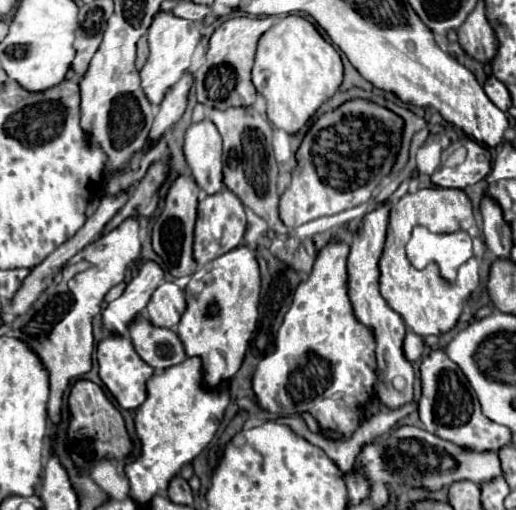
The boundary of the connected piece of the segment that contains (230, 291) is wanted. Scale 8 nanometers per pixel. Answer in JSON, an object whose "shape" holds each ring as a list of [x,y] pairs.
{"shape":[[[249,245],[237,247],[237,251],[229,251],[229,255],[221,255],[213,259],[213,263],[207,263],[201,267],[191,281],[185,287],[187,295],[187,309],[181,315],[181,321],[177,325],[177,335],[181,337],[187,357],[201,357],[203,359],[203,385],[217,387],[221,381],[229,381],[241,367],[243,355],[247,351],[249,339],[257,327],[257,305],[259,305],[259,291],[261,291],[261,275],[259,265],[255,257],[255,249]]]}

